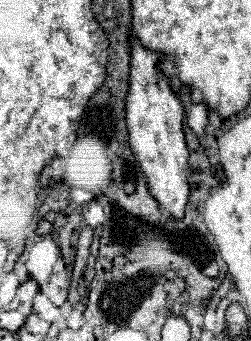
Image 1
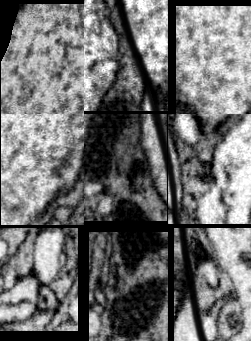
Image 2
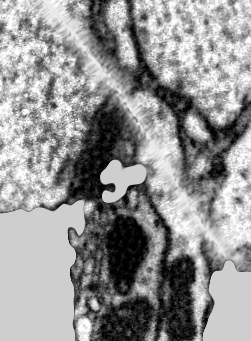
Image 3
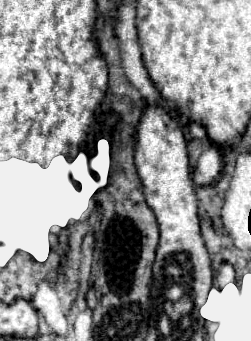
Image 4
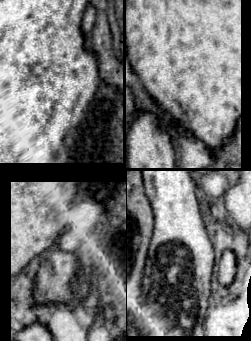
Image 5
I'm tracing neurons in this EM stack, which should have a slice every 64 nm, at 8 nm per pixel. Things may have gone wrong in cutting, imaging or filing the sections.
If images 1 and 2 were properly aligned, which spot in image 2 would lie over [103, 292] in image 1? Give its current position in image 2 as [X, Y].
[116, 294]

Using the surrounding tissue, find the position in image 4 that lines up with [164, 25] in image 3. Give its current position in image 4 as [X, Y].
[168, 30]

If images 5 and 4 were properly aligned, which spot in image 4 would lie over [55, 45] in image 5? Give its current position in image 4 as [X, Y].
[61, 59]

